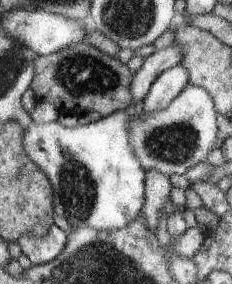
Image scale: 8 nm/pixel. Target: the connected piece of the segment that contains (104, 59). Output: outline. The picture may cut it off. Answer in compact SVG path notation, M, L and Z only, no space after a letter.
M85 41L51 55L37 55L34 68L30 90L38 102L52 103L60 113L79 118L84 113L98 112L101 117L107 117L126 110L134 102L130 87L135 73L117 57L108 56Z

